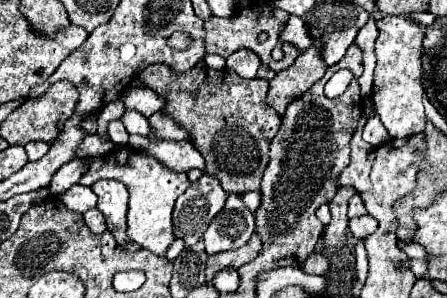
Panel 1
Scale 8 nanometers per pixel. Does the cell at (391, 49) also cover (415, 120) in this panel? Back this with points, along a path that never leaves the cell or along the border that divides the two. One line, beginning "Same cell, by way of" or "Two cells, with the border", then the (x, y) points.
Same cell, by way of (396, 67), (412, 107)

